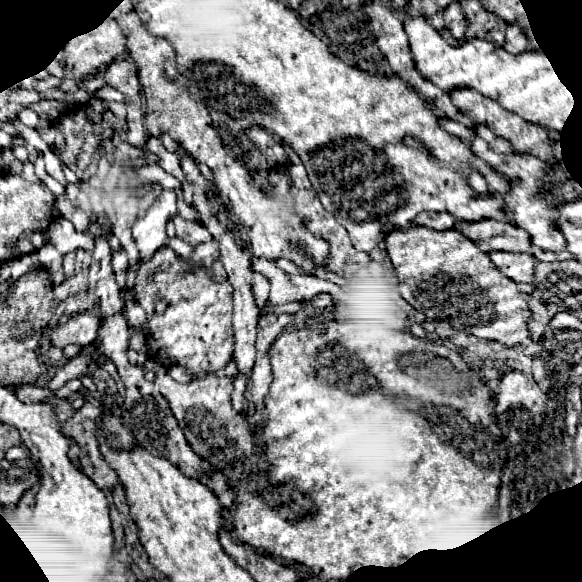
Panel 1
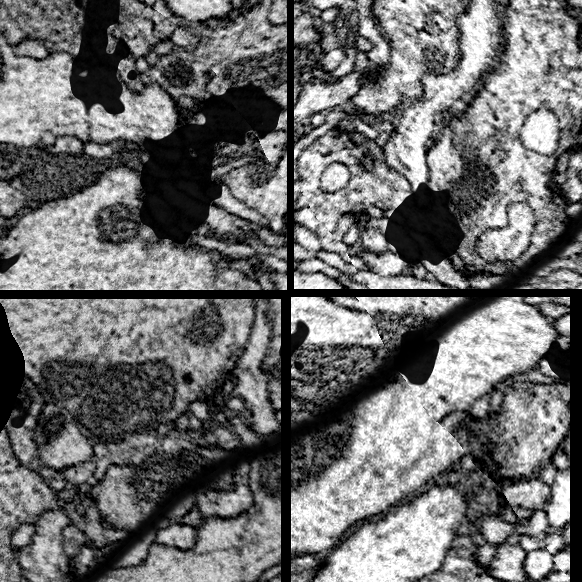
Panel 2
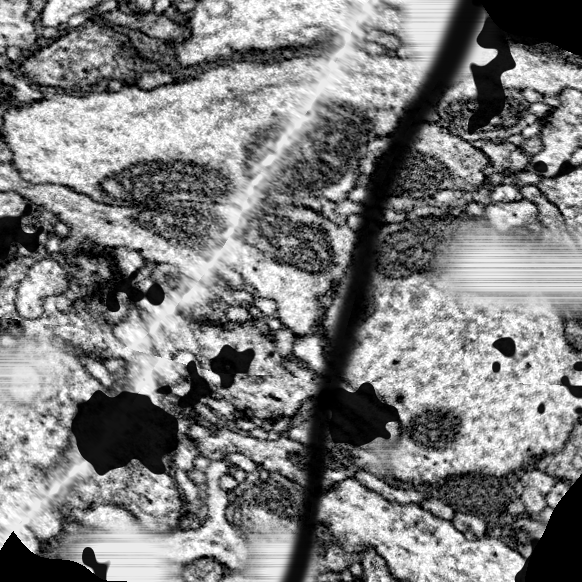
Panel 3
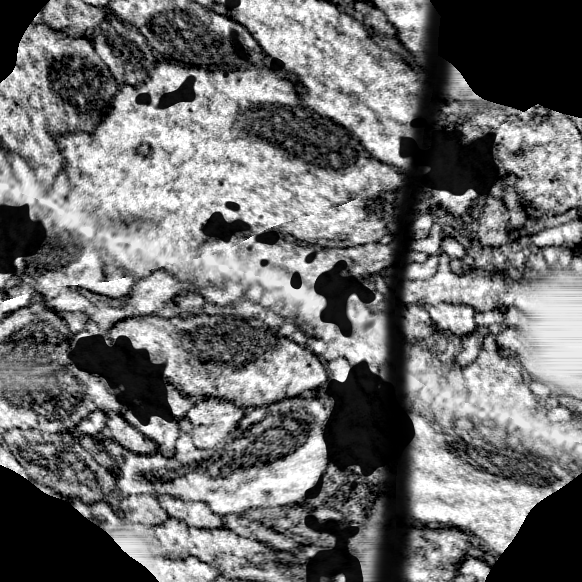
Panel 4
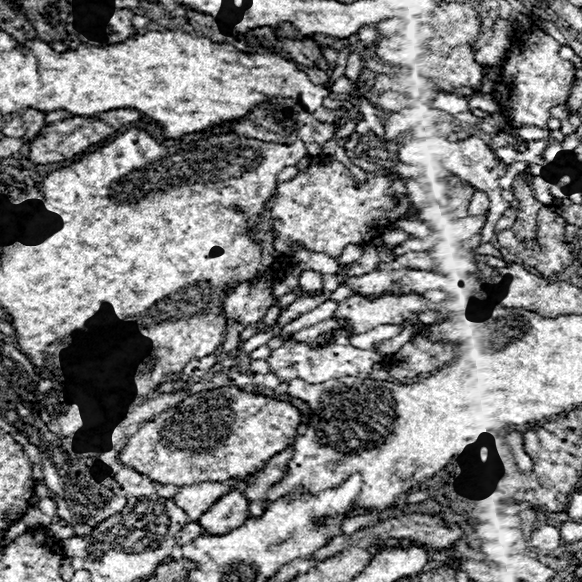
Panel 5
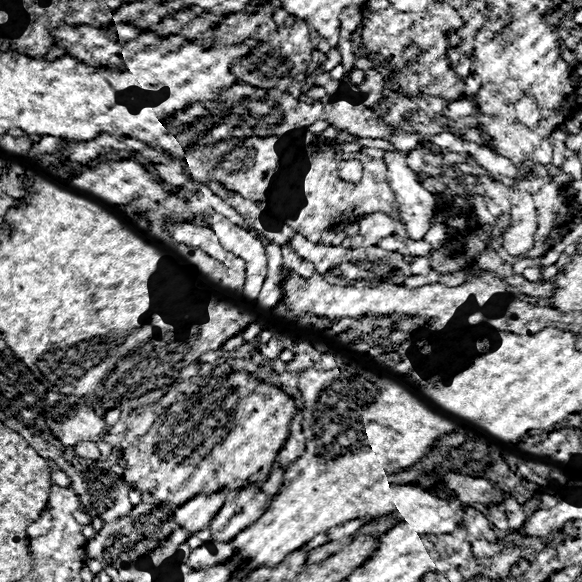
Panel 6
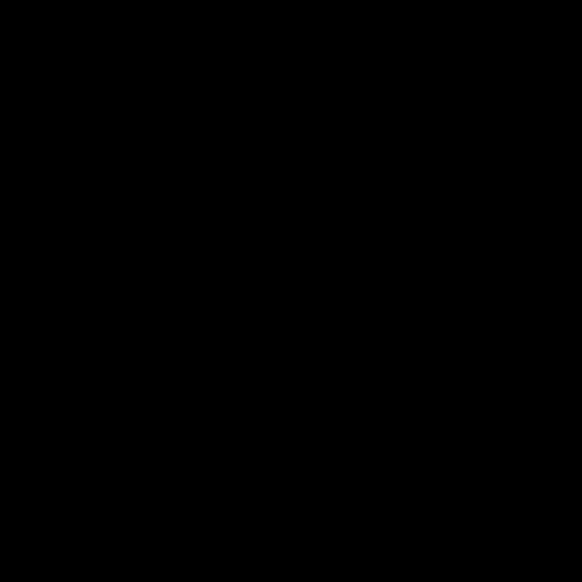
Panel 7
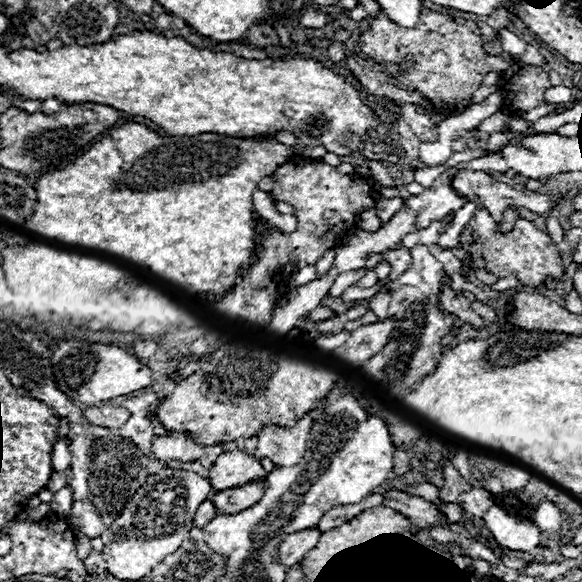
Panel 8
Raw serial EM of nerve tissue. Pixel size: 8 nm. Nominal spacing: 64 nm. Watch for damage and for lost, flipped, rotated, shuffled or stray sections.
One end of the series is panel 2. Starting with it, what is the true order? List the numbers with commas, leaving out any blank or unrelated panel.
2, 3, 6, 1, 5, 8, 4

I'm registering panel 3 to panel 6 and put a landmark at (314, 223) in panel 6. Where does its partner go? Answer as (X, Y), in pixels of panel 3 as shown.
(243, 342)

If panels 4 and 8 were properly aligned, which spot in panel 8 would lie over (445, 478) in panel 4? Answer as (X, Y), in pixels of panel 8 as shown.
(510, 388)

